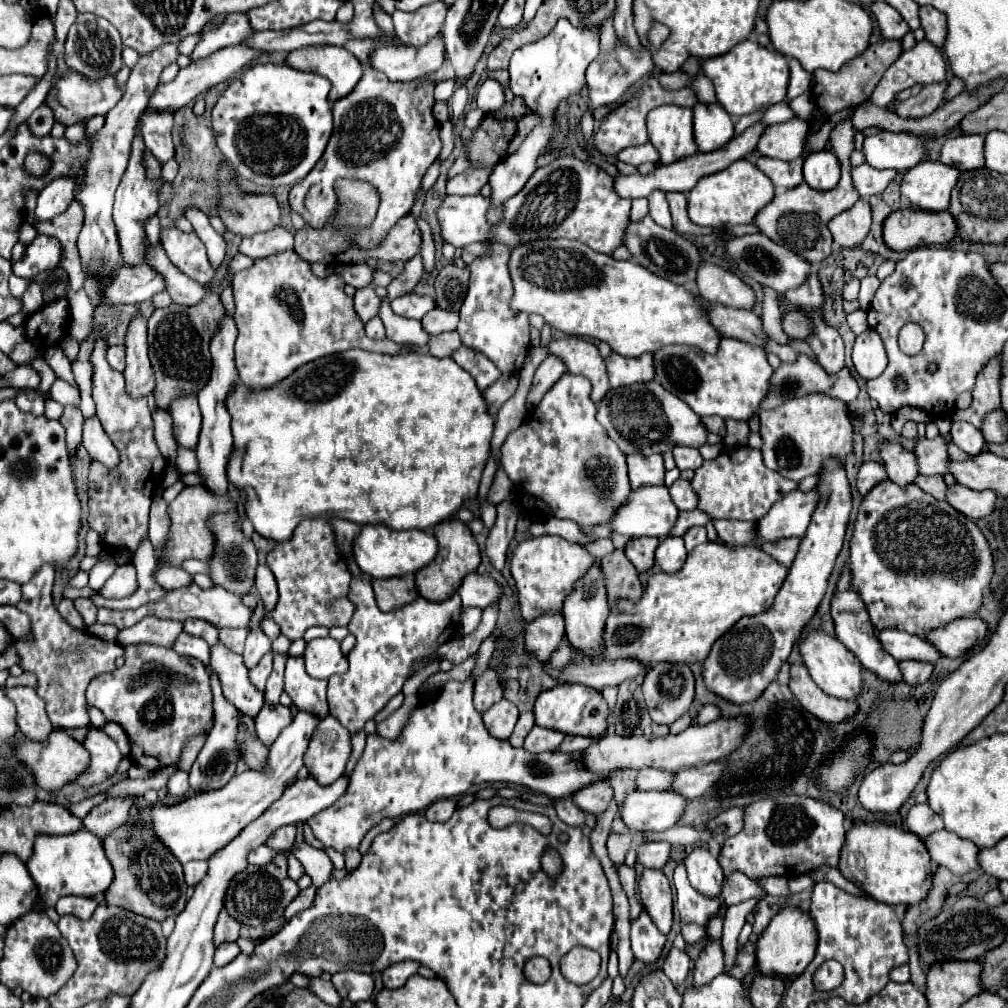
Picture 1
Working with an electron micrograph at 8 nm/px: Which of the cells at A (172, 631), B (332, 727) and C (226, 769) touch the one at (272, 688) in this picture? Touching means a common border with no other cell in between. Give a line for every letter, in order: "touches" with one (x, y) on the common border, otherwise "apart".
A: apart
B: apart
C: apart

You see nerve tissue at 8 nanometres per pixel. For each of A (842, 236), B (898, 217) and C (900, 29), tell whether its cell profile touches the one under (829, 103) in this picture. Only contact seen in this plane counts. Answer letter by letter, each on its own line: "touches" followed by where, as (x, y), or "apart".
A: apart
B: apart
C: touches (893, 40)

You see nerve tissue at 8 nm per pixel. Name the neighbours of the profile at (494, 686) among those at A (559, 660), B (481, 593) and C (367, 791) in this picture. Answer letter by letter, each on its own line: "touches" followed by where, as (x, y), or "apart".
A: apart
B: apart
C: touches (472, 699)

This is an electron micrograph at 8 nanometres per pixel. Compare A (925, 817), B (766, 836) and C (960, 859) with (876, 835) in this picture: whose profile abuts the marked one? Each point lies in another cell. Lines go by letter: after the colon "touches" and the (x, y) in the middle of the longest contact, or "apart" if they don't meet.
A: touches (916, 834)
B: touches (841, 849)
C: touches (927, 849)

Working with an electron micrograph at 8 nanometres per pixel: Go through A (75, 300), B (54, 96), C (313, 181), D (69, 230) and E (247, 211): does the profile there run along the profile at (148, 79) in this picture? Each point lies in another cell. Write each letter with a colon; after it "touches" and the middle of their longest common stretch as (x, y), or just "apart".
A: touches (88, 297)
B: touches (117, 103)
C: apart
D: touches (84, 216)
E: apart

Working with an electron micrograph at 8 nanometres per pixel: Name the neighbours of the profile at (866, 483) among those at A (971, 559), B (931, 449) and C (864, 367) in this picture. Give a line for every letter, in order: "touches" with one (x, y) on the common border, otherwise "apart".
A: touches (876, 485)
B: apart
C: apart

